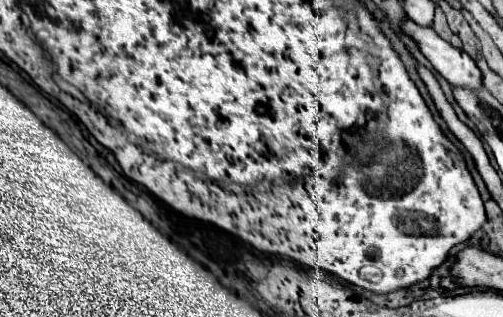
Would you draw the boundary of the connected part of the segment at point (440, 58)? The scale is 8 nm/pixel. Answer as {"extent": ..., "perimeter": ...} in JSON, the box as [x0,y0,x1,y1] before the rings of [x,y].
{"extent":[400,19,482,89],"perimeter":[[[404,19],[400,27],[402,27],[402,33],[406,33],[416,41],[422,55],[448,83],[472,87],[472,89],[482,87],[482,73],[470,55],[440,39],[434,29],[420,27],[412,19]]]}

